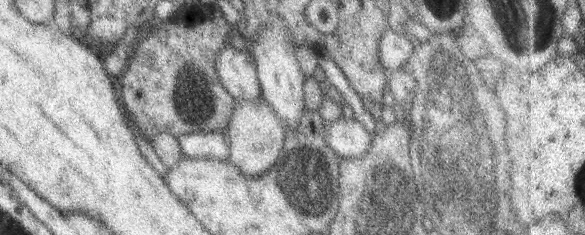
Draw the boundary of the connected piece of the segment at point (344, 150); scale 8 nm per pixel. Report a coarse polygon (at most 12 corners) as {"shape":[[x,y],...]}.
{"shape":[[357,120],[322,124],[325,143],[347,159],[367,151],[371,136]]}

